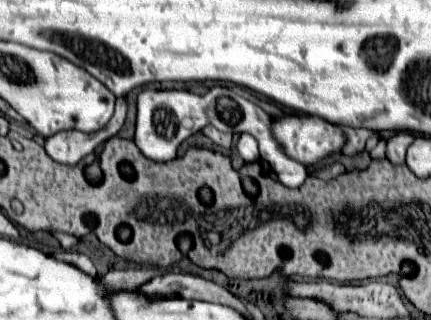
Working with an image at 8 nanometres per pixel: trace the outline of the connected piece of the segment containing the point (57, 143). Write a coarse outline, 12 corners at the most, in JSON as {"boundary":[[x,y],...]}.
{"boundary":[[116,101],[112,121],[96,131],[60,131],[46,139],[46,153],[76,165],[104,139],[114,137],[128,111]]}

